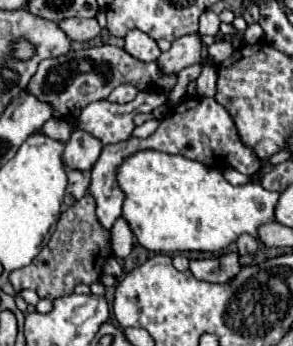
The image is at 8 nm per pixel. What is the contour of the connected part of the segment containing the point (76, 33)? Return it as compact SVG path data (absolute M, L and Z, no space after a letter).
M73 17L73 19L63 19L57 25L65 31L65 35L71 41L79 41L79 43L91 41L93 37L97 37L101 33L101 27L99 27L97 19L79 19L79 17Z

